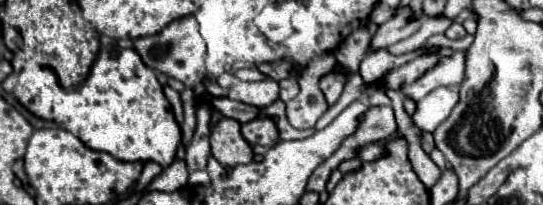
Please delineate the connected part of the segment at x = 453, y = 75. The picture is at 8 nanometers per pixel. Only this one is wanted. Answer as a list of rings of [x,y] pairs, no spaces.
[[[456,52],[450,58],[442,58],[428,74],[424,74],[416,82],[404,86],[400,92],[406,98],[418,102],[434,88],[456,86],[464,80],[464,62],[466,62],[466,52]]]

